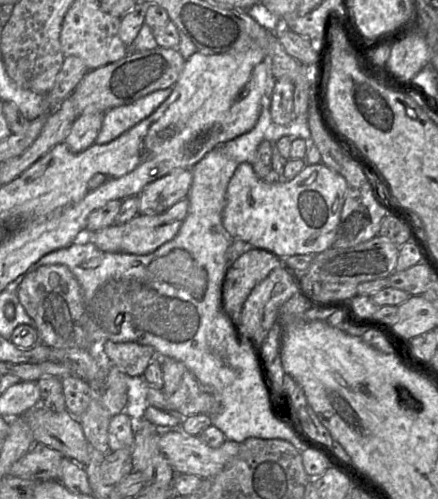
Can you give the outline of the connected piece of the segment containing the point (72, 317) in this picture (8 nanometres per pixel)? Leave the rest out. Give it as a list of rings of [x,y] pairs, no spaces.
[[[45,265],[28,272],[18,285],[16,294],[26,313],[34,321],[39,343],[57,349],[90,348],[92,344],[82,325],[82,289],[67,266]]]

